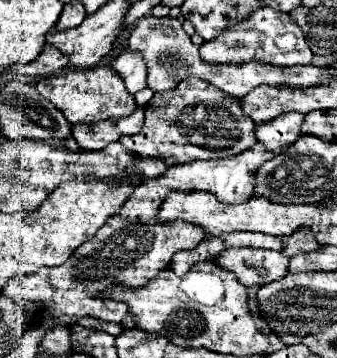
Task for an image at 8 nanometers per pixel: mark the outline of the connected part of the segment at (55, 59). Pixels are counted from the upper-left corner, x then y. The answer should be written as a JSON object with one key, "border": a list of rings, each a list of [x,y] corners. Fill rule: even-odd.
{"border":[[[44,46],[40,56],[32,64],[18,66],[16,70],[18,74],[26,74],[26,76],[48,76],[58,72],[66,64],[68,64],[68,58],[64,54],[60,54],[54,46]]]}

